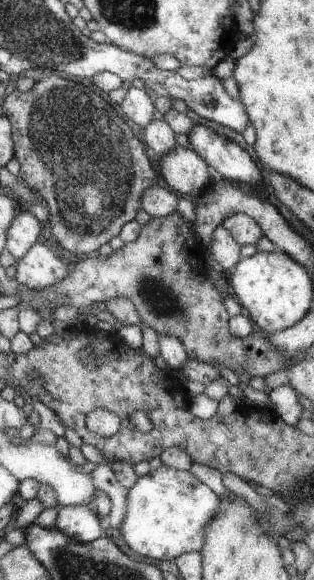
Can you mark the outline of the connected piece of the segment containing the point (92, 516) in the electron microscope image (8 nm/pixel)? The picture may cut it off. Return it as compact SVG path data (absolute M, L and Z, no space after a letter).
M88 504L60 507L55 526L55 529L85 544L103 537L100 516Z

